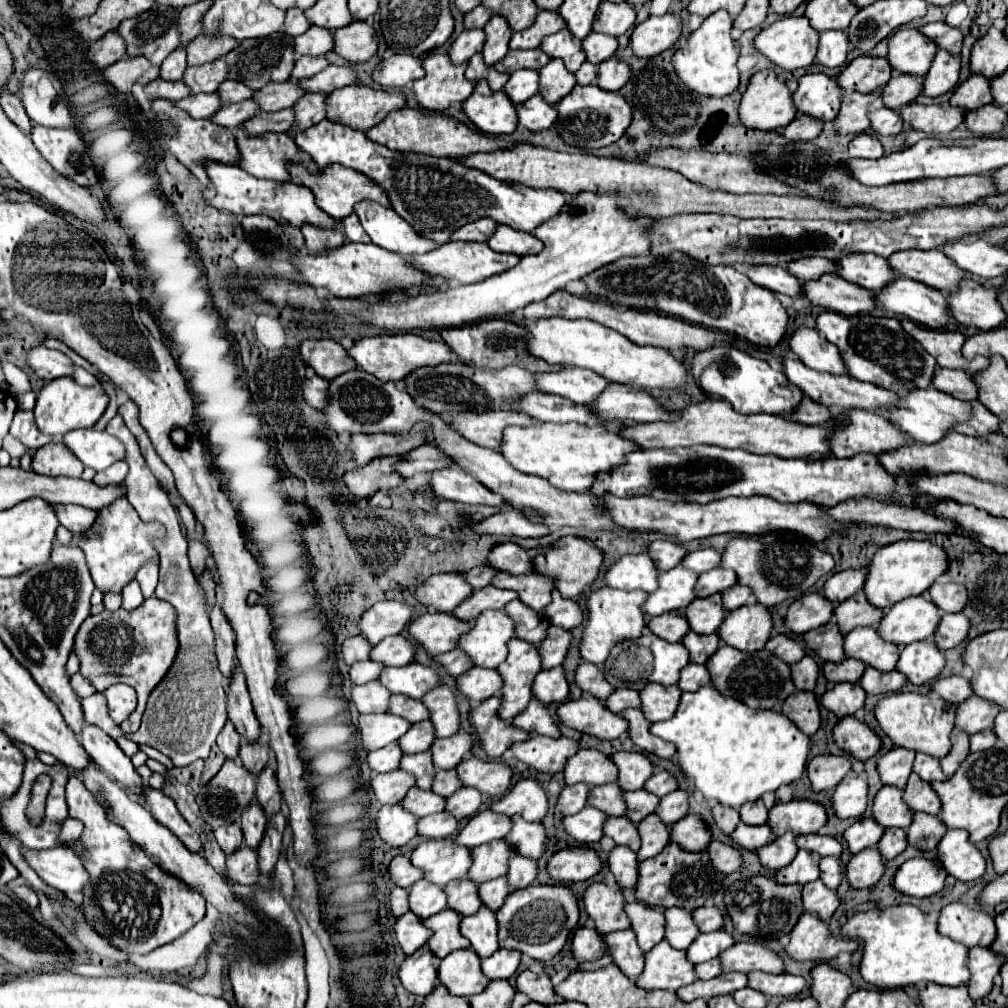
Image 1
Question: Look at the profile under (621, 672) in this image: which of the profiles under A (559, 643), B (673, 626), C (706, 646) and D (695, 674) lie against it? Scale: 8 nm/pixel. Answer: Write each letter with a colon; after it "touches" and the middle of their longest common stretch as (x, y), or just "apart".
A: apart
B: touches (662, 638)
C: touches (687, 650)
D: touches (679, 672)

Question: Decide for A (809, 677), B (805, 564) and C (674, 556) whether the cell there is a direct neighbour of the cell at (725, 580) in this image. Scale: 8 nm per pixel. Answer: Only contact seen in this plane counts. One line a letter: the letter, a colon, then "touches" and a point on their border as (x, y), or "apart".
A: apart
B: touches (732, 571)
C: apart

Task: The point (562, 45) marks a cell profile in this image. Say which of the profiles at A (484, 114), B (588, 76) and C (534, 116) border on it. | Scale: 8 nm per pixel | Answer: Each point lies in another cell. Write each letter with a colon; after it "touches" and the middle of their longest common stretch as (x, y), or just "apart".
A: apart
B: touches (579, 67)
C: apart

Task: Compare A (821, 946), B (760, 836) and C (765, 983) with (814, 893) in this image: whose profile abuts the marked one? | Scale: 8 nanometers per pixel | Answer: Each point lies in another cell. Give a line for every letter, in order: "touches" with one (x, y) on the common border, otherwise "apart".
A: touches (816, 915)
B: apart
C: apart

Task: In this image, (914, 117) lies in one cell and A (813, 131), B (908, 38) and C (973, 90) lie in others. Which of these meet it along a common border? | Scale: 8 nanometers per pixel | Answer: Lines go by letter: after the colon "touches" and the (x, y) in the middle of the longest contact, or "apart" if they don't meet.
A: apart
B: apart
C: touches (958, 107)

